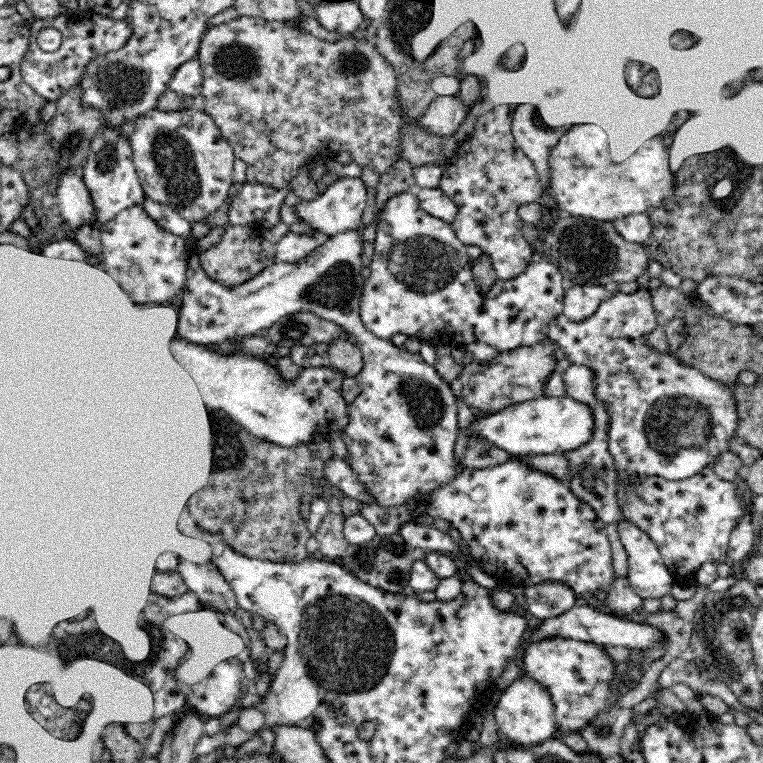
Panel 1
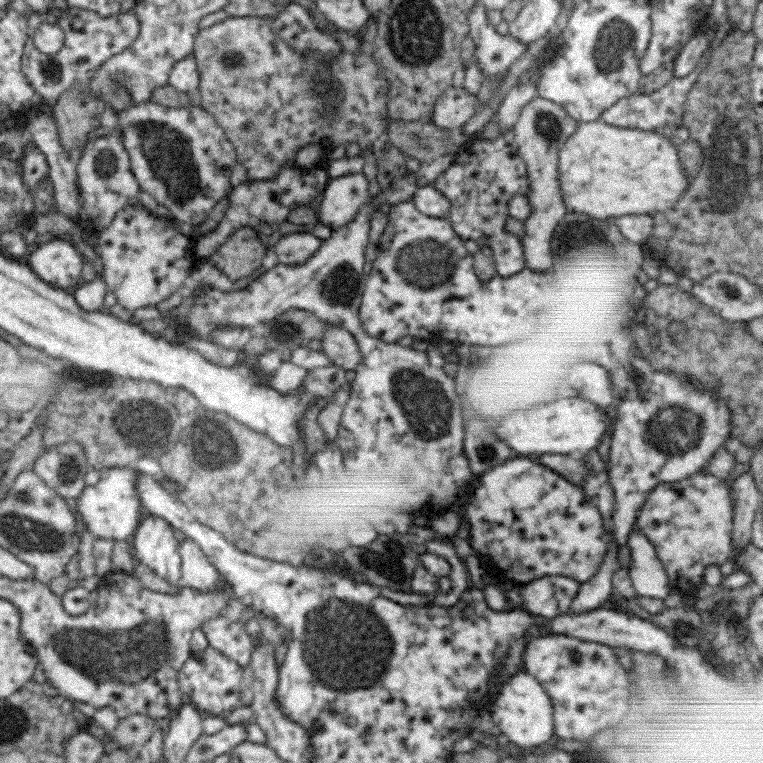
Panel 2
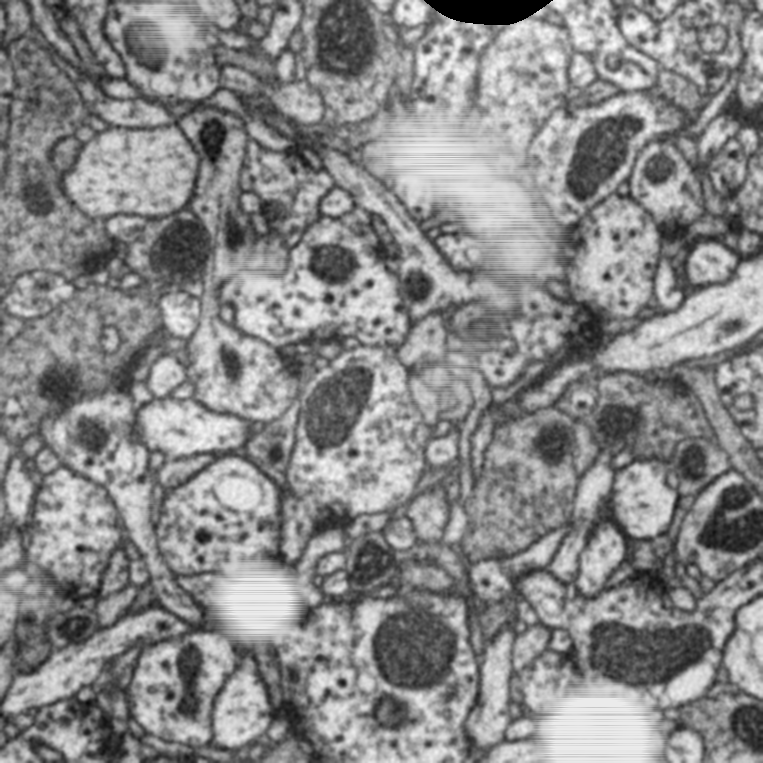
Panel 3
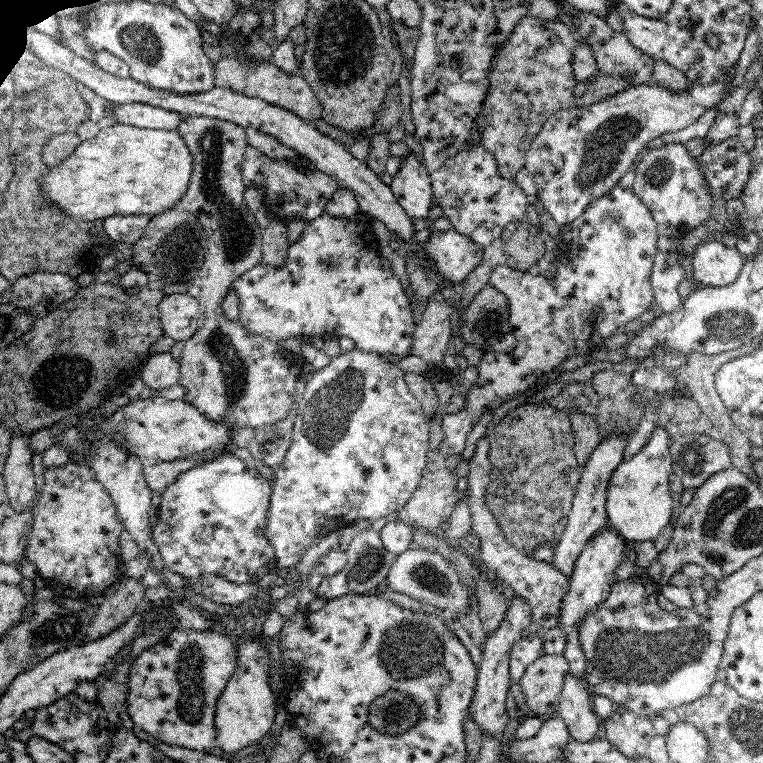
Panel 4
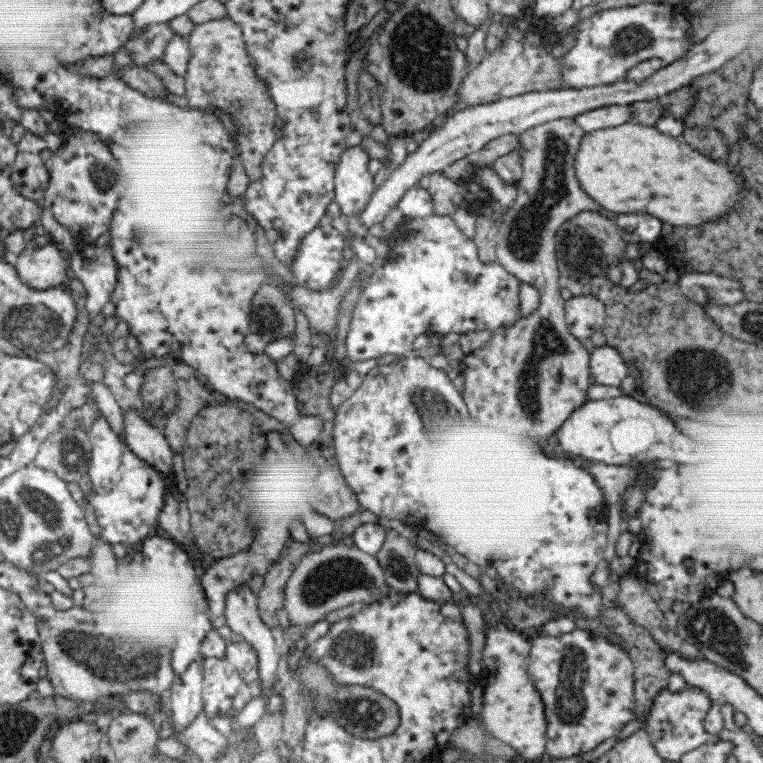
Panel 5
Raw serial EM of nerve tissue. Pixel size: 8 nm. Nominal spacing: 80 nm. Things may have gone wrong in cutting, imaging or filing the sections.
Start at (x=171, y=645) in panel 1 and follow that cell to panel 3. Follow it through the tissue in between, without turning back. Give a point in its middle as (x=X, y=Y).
(x=637, y=657)

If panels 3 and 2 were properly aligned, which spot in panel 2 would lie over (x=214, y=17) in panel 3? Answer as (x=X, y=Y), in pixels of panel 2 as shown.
(x=548, y=17)

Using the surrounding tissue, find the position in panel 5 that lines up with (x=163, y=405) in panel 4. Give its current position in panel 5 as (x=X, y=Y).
(x=599, y=405)

